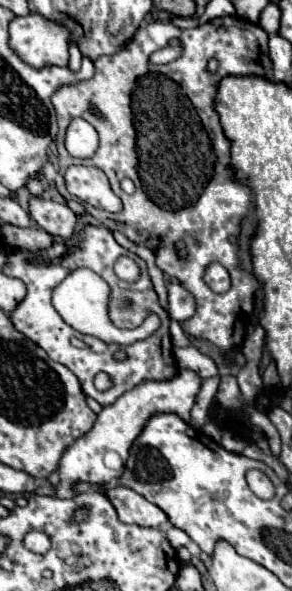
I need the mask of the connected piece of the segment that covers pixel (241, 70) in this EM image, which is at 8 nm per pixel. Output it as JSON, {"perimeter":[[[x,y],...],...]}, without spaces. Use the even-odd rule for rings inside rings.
{"perimeter":[[[223,17],[195,29],[179,29],[173,23],[153,21],[139,27],[123,51],[99,57],[95,61],[95,75],[89,81],[61,87],[53,95],[59,123],[59,175],[63,175],[69,165],[79,163],[105,169],[111,189],[125,203],[123,211],[119,211],[113,221],[121,225],[121,231],[137,233],[133,241],[151,249],[157,257],[157,267],[179,279],[179,283],[197,299],[197,313],[181,323],[183,331],[191,337],[215,343],[225,353],[239,349],[245,341],[245,327],[251,321],[255,289],[259,287],[251,273],[243,273],[237,256],[238,247],[229,241],[230,235],[237,237],[241,233],[239,225],[249,213],[253,191],[235,179],[231,141],[225,137],[215,111],[217,85],[227,75],[275,81],[267,49],[267,33],[259,25],[239,17]],[[171,39],[181,41],[181,57],[167,65],[151,65],[149,55],[167,47]],[[209,59],[219,61],[215,75],[207,73]],[[91,105],[103,113],[103,119],[97,119],[91,113]],[[75,117],[87,119],[99,133],[101,145],[91,159],[73,159],[65,151],[65,131]],[[125,177],[135,181],[137,191],[133,195],[119,189],[119,183]],[[179,239],[185,239],[187,243],[187,259],[181,259],[175,253],[173,245]],[[211,263],[221,263],[229,271],[229,291],[213,293],[203,281],[205,269]]]}

